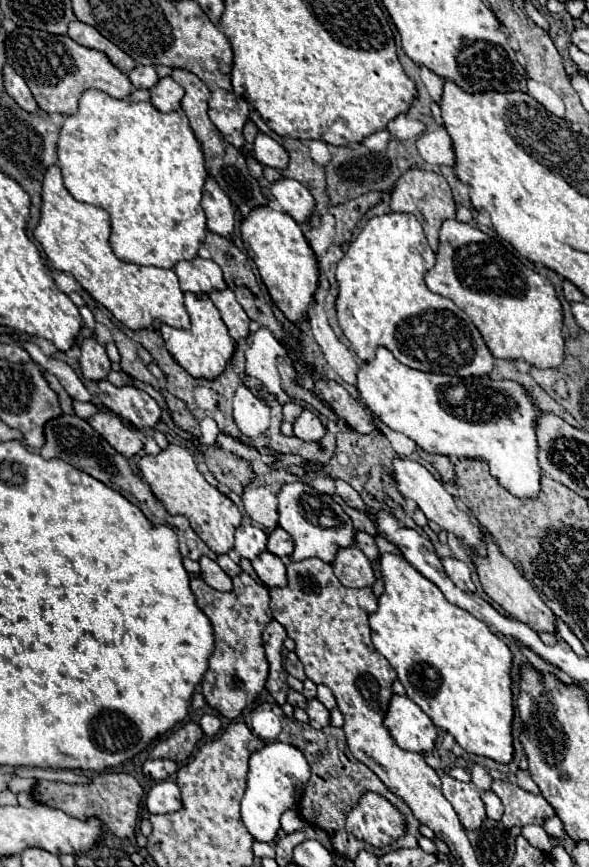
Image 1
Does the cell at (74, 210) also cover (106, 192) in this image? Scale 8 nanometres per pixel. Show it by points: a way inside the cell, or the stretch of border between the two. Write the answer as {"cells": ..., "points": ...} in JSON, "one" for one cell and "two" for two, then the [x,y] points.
{"cells":"two","points":[[57,164],[61,169],[65,189],[77,201],[101,207],[101,209],[105,209],[109,213],[111,222],[109,243],[113,251]]}

